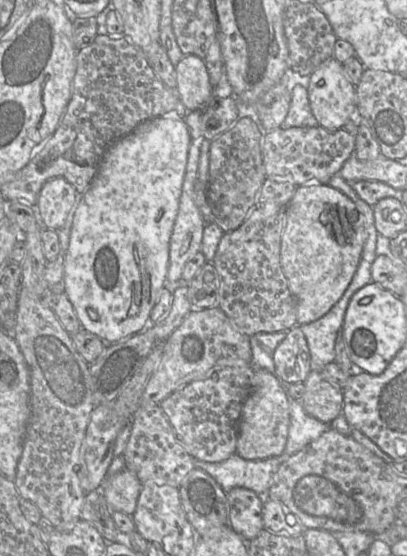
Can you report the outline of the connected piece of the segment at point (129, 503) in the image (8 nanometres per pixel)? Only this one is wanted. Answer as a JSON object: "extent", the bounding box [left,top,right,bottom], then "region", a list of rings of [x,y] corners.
{"extent":[101,468,141,515],"region":[[[127,468],[108,476],[101,485],[101,491],[111,511],[128,515],[134,513],[141,490],[140,480]]]}

